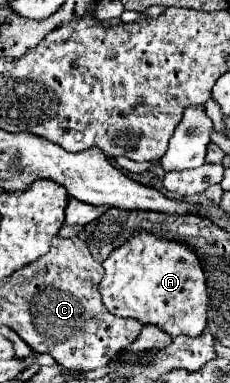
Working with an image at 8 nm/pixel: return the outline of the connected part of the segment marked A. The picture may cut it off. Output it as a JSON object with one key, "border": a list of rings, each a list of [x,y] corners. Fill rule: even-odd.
{"border":[[[135,230],[123,246],[115,248],[109,258],[103,262],[105,274],[99,284],[101,298],[105,308],[123,318],[133,318],[139,320],[141,324],[157,324],[171,336],[199,336],[207,324],[207,280],[201,268],[201,262],[195,254],[195,250],[183,242],[177,240],[165,240],[159,238],[147,230]]]}

